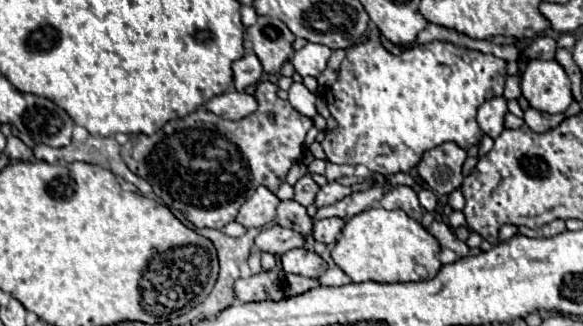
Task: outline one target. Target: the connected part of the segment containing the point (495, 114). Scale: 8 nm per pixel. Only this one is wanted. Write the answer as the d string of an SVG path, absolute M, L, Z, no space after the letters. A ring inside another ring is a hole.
M495 97L491 101L485 101L479 109L477 109L477 123L479 129L489 135L489 137L497 137L503 131L503 117L507 113L507 101L503 97Z

